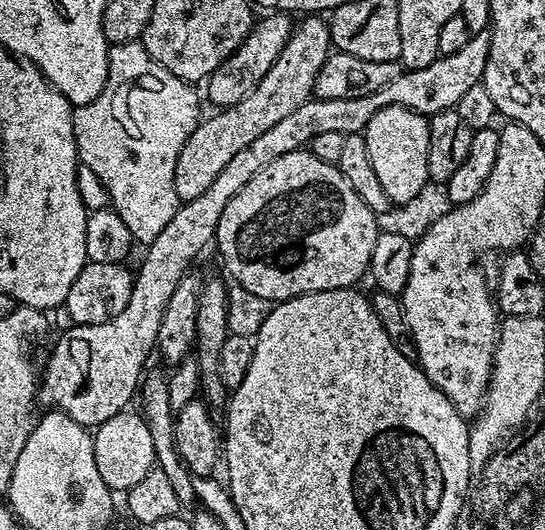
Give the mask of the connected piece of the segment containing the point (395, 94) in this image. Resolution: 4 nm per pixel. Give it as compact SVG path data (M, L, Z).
M470 34L467 45L463 45L459 53L440 56L427 65L427 69L402 70L395 81L387 81L383 89L375 89L375 93L367 93L367 97L311 97L288 117L271 125L267 133L255 137L247 149L239 149L239 153L235 153L235 157L231 157L231 161L227 161L227 166L219 172L219 177L211 181L211 186L200 197L195 197L195 201L181 203L175 217L167 221L163 233L159 233L159 237L144 248L145 260L141 268L136 268L131 297L123 313L95 325L70 326L70 331L58 337L45 363L45 376L39 379L40 402L45 402L46 408L62 411L87 429L96 429L126 410L138 394L146 370L145 361L149 354L154 354L167 301L171 301L179 281L190 274L192 267L189 266L200 257L201 250L216 240L219 217L223 217L227 201L231 201L231 197L235 197L235 193L239 193L239 189L243 189L243 185L247 185L247 181L251 181L263 165L271 165L271 161L275 161L275 157L283 157L283 153L308 148L309 142L319 137L319 133L346 136L364 132L371 117L375 117L379 109L387 109L391 105L406 107L426 117L456 108L459 97L463 97L471 85L482 82L488 56L488 34Z

